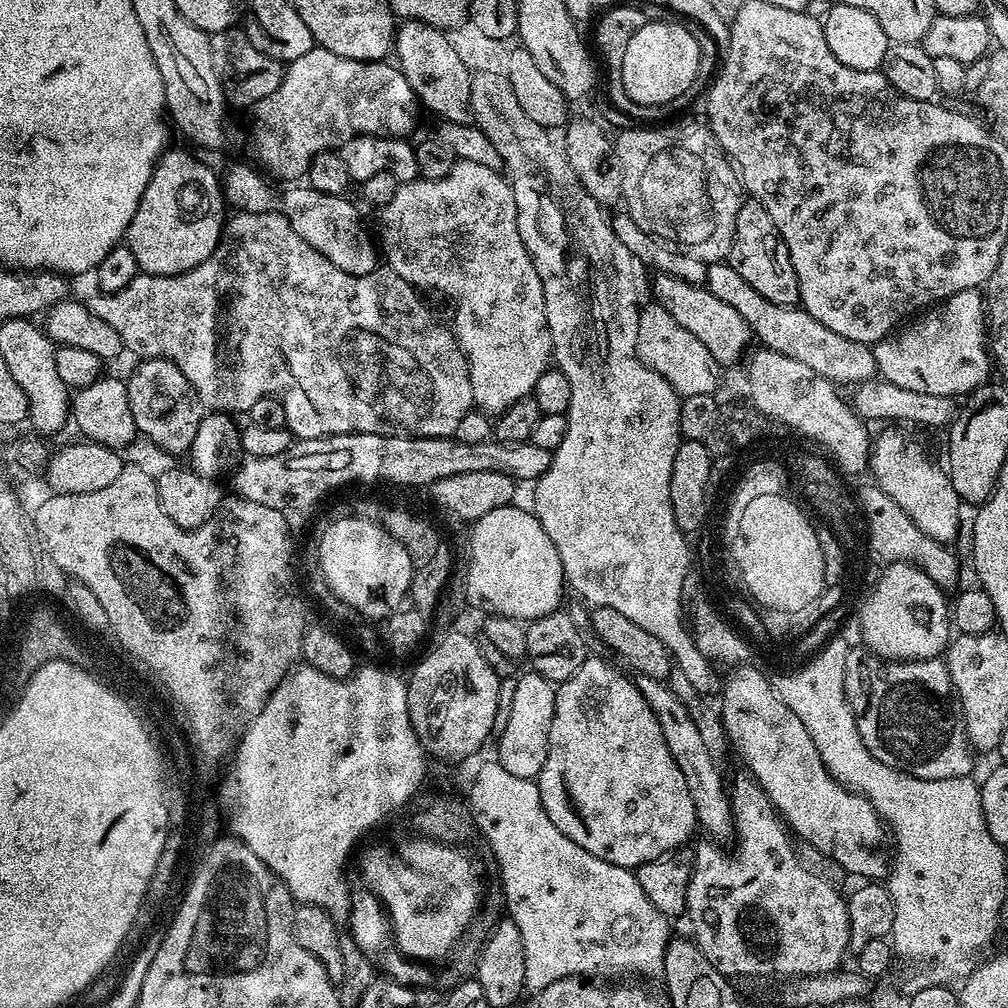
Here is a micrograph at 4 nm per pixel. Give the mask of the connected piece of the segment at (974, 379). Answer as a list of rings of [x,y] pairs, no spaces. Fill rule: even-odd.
[[[967,288],[949,296],[939,306],[925,311],[916,319],[904,326],[909,328],[901,327],[895,334],[880,340],[872,348],[876,359],[876,371],[884,380],[920,394],[960,398],[975,392],[989,379],[990,349],[986,343],[986,300],[977,289]]]

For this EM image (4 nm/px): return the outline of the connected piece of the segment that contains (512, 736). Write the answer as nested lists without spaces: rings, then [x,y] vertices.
[[[531,670],[525,672],[524,677],[521,675],[516,680],[516,685],[514,686],[514,703],[510,706],[510,719],[506,722],[506,731],[498,737],[498,744],[500,744],[498,759],[500,765],[506,770],[510,770],[510,774],[514,774],[514,778],[536,780],[540,775],[542,766],[546,762],[546,754],[548,753],[550,722],[554,722],[554,702],[556,701],[557,685],[544,676],[539,676],[537,672]]]

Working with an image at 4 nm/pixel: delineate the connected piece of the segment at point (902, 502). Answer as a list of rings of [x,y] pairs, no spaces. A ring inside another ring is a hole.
[[[884,432],[870,448],[870,473],[875,483],[934,542],[948,546],[960,532],[960,495],[954,490],[951,475],[928,461],[924,448],[900,432]],[[944,471],[944,472],[943,472]]]

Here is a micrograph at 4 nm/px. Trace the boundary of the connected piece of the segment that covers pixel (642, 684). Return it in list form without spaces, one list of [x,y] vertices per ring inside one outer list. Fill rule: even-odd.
[[[640,676],[636,682],[637,688],[642,692],[646,702],[659,718],[659,726],[663,730],[663,738],[670,749],[671,756],[678,762],[678,768],[686,778],[686,786],[690,792],[691,801],[694,802],[697,825],[703,832],[708,832],[711,839],[723,840],[728,834],[735,831],[732,816],[731,799],[726,788],[722,786],[720,774],[715,770],[716,760],[711,756],[707,746],[692,722],[689,712],[669,685],[649,676]]]

